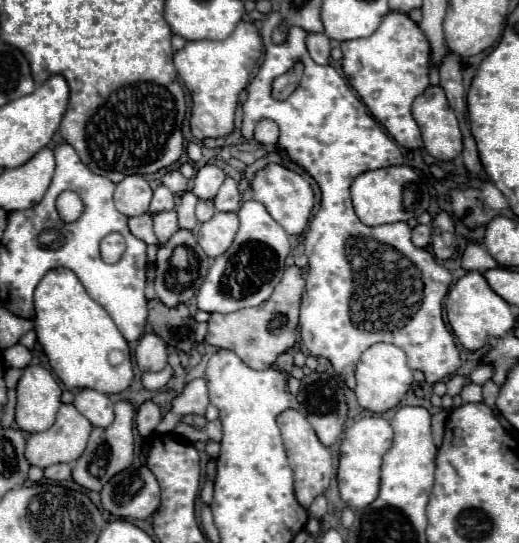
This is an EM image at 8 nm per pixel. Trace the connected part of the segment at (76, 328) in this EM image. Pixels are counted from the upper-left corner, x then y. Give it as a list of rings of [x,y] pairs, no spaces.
[[[67,268],[49,270],[35,288],[35,334],[53,372],[67,388],[91,388],[119,394],[133,382],[131,352],[107,310],[83,288]]]

